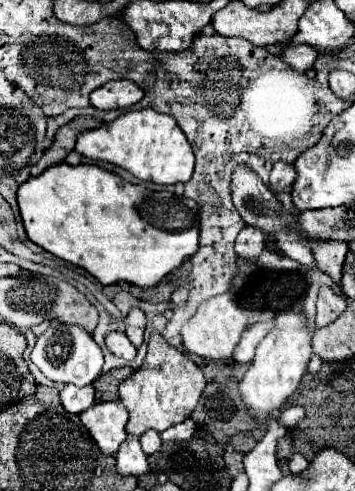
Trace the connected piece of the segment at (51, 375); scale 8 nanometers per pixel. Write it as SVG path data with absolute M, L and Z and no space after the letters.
M51 324L45 334L41 334L33 346L31 352L33 364L53 382L57 384L75 384L75 386L87 386L91 384L103 368L103 352L91 338L91 334L73 324Z

